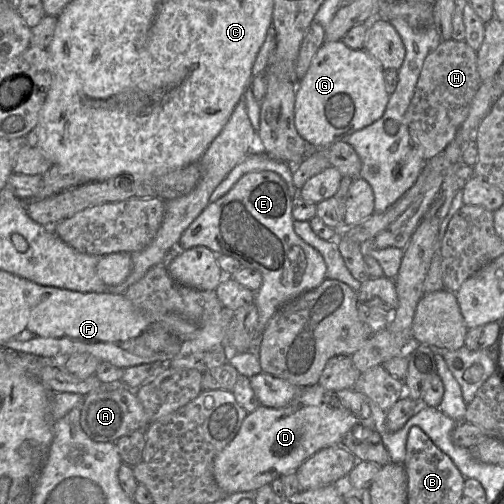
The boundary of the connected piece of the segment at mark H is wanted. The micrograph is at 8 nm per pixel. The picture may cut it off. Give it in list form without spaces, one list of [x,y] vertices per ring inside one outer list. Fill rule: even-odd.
[[[442,40],[436,49],[430,52],[424,60],[415,91],[405,113],[413,143],[423,147],[423,157],[429,160],[440,153],[454,138],[466,119],[475,93],[482,80],[476,66],[477,53],[464,40]]]

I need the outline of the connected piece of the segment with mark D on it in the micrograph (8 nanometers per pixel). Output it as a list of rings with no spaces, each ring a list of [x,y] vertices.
[[[318,383],[302,387],[292,402],[282,408],[259,405],[248,413],[237,435],[213,460],[213,475],[219,487],[227,494],[258,490],[282,476],[295,473],[300,465],[321,449],[339,445],[345,434],[354,426],[362,425],[376,431],[377,419],[385,418],[386,412],[366,395],[352,389],[330,391]]]

